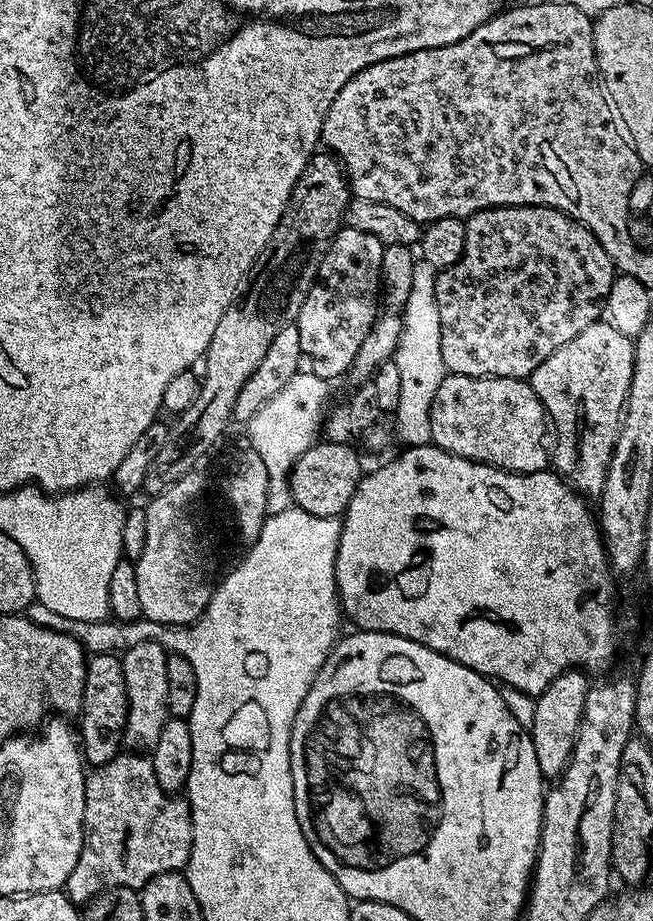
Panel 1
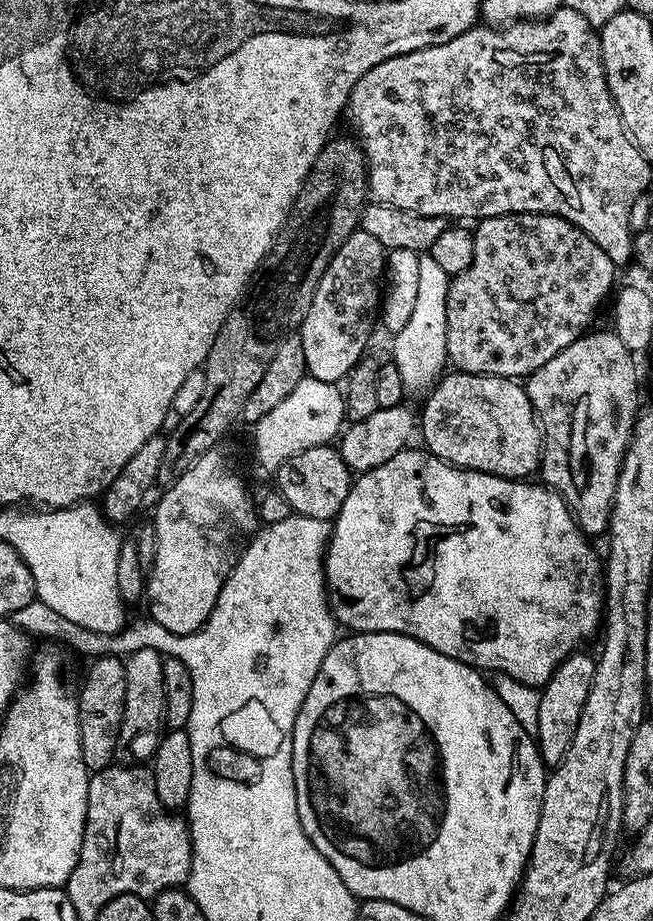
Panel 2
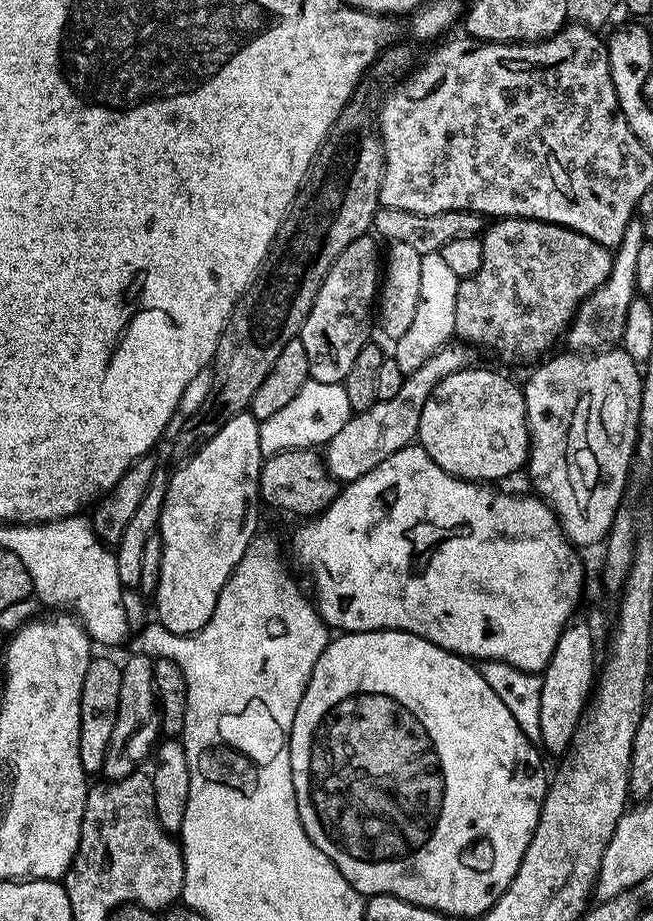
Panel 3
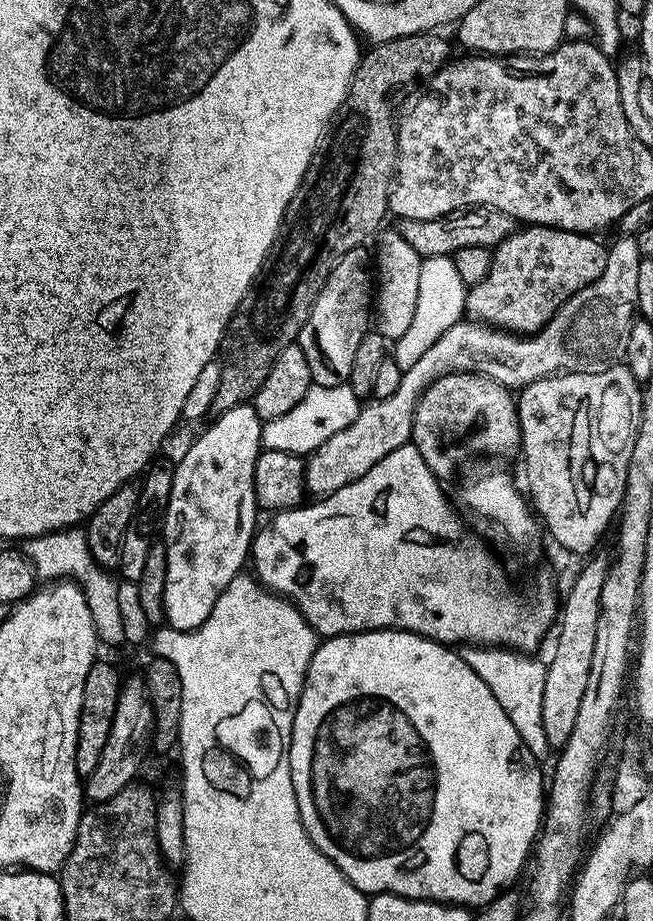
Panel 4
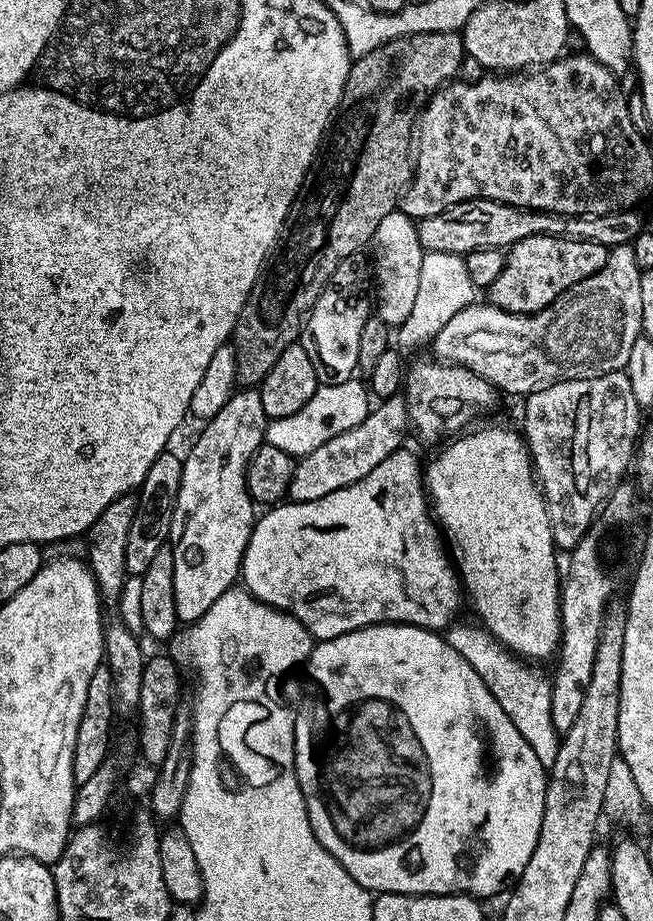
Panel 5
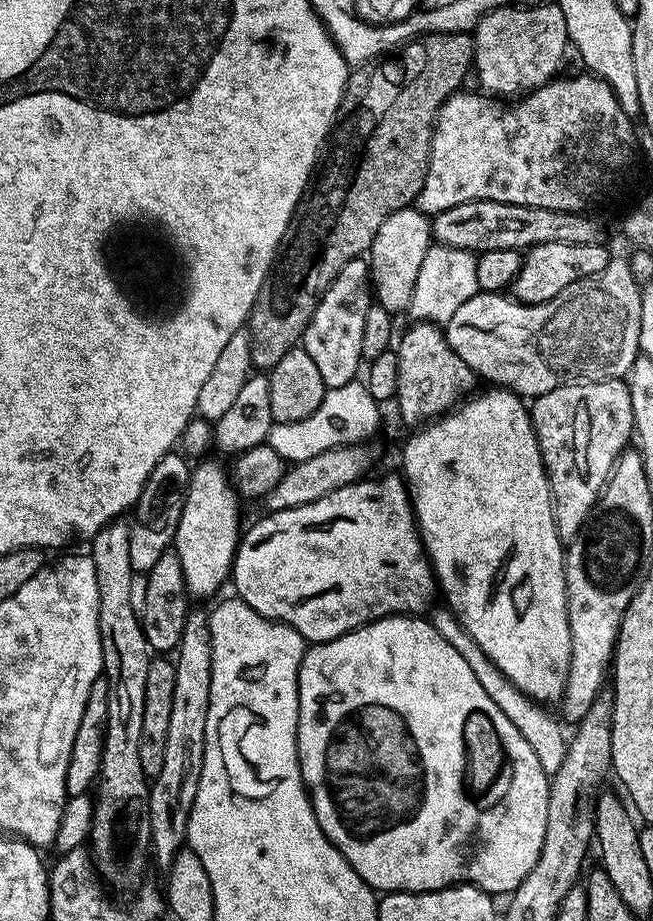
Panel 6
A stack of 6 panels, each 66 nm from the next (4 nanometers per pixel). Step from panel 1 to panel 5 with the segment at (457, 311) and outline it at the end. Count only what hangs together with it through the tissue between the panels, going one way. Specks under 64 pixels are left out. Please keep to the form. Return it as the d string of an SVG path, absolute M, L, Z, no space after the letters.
M538 234L522 238L522 242L507 249L502 274L486 290L487 303L514 314L534 314L553 304L570 286L590 278L590 274L598 274L606 266L609 251L606 246L598 246L598 242L568 240L565 236Z

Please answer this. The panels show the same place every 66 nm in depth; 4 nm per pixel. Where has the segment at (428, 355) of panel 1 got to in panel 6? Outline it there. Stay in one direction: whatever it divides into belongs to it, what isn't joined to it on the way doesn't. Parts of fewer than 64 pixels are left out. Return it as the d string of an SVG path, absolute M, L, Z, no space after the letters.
M432 244L424 256L411 296L408 314L418 322L446 324L459 306L479 292L476 256L456 247Z

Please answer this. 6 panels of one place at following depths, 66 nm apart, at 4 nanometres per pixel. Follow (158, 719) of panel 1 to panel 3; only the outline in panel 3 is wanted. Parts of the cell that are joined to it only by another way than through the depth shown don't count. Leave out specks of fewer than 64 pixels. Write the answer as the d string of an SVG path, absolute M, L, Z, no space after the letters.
M143 654L129 655L128 661L123 661L120 673L122 674L122 691L118 693L118 719L114 722L114 735L110 738L110 750L106 754L103 775L109 781L121 780L137 771L138 766L144 760L144 755L149 755L150 748L144 743L147 740L155 741L158 736L158 701L156 687L154 686L154 660L153 657Z

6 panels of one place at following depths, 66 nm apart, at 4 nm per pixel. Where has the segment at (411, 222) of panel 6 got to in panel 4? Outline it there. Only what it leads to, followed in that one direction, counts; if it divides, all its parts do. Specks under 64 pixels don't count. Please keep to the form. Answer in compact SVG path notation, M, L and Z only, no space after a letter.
M399 231L379 237L378 254L375 253L376 291L374 294L374 328L385 340L395 342L404 336L416 313L420 268L423 259Z

